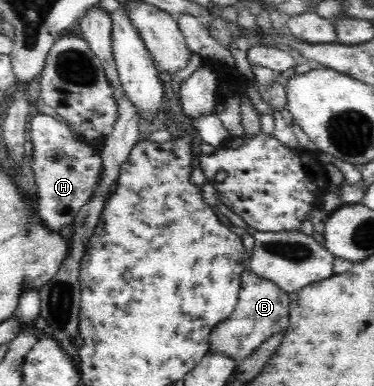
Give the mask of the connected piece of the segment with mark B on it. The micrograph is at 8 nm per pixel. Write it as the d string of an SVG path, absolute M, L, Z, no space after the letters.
M251 270L242 272L239 301L232 314L210 333L207 340L209 352L225 352L238 363L245 360L268 338L288 328L290 307L288 293L276 283L256 276Z

